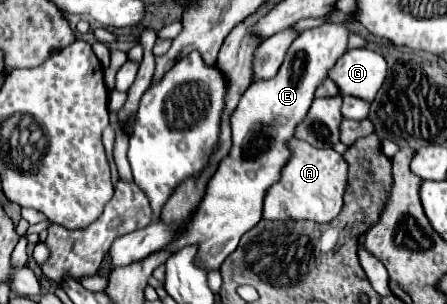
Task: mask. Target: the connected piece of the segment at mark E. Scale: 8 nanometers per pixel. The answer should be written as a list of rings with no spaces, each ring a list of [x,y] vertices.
[[[334,22],[304,30],[290,46],[278,74],[270,80],[256,80],[240,98],[240,104],[230,116],[232,148],[208,182],[206,198],[196,210],[192,222],[184,230],[164,226],[162,222],[152,222],[138,232],[118,236],[118,240],[114,240],[110,246],[112,266],[126,266],[134,260],[146,258],[156,250],[176,252],[182,246],[198,244],[200,264],[204,264],[208,270],[218,268],[238,246],[240,238],[262,220],[264,196],[280,180],[282,168],[292,156],[288,142],[294,138],[298,124],[306,118],[314,102],[316,88],[328,80],[330,68],[336,64],[340,54],[346,52],[348,32],[350,26]]]

